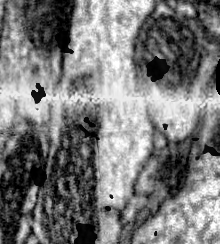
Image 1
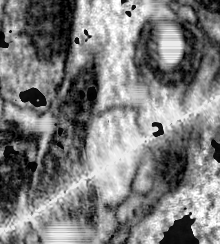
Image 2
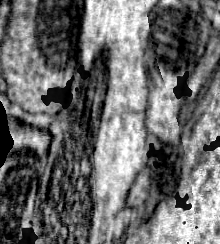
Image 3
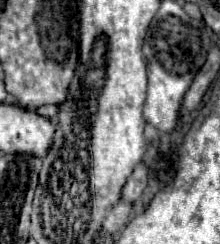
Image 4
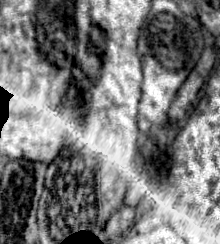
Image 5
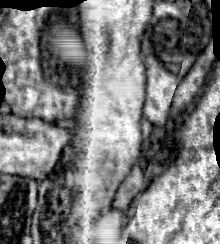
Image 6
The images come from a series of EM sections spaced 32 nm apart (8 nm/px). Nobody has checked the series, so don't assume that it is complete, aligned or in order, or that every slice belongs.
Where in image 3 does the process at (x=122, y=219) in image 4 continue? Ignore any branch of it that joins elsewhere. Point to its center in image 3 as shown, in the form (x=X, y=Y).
(x=124, y=220)

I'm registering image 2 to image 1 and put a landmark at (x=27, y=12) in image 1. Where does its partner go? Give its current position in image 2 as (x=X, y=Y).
(x=28, y=14)

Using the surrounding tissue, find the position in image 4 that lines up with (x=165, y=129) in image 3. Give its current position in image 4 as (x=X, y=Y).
(x=163, y=121)

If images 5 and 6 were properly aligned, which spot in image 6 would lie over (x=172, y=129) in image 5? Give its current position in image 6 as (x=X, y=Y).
(x=179, y=115)

